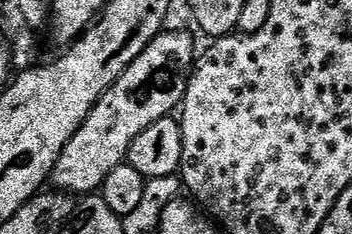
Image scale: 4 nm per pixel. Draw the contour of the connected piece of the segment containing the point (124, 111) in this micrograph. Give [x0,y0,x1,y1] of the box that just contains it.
[50,31,198,195]

